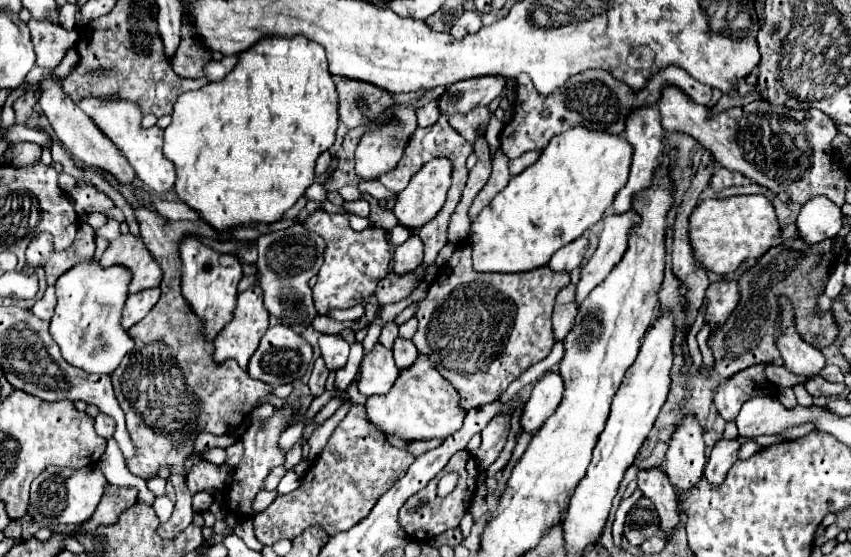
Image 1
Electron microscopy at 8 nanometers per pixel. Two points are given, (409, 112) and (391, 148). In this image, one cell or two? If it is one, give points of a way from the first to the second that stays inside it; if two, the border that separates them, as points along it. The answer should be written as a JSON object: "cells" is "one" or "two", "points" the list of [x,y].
{"cells":"one","points":[[406,132]]}

